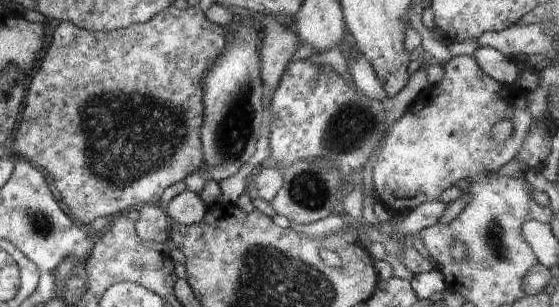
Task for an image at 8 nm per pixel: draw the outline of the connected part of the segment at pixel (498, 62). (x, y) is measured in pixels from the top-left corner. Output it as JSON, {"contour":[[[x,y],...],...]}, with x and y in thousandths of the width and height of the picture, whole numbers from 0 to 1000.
{"contour":[[[857,150],[846,173],[853,212],[875,251],[902,280],[921,283],[923,257],[930,248],[934,221],[918,192],[893,173],[877,153]]]}

